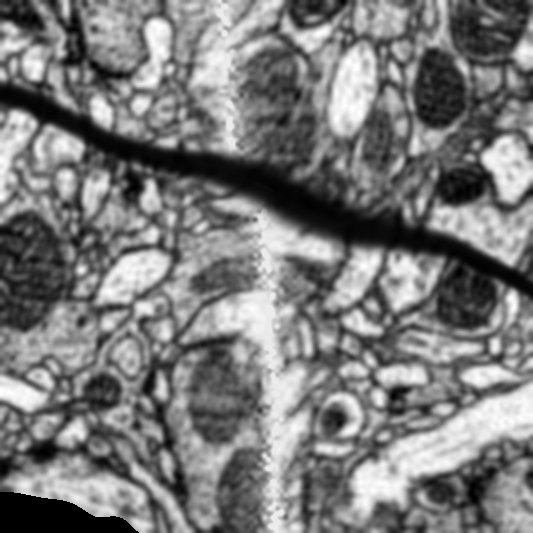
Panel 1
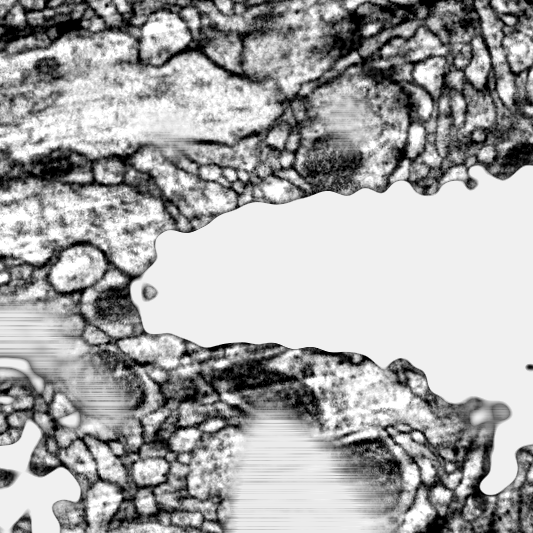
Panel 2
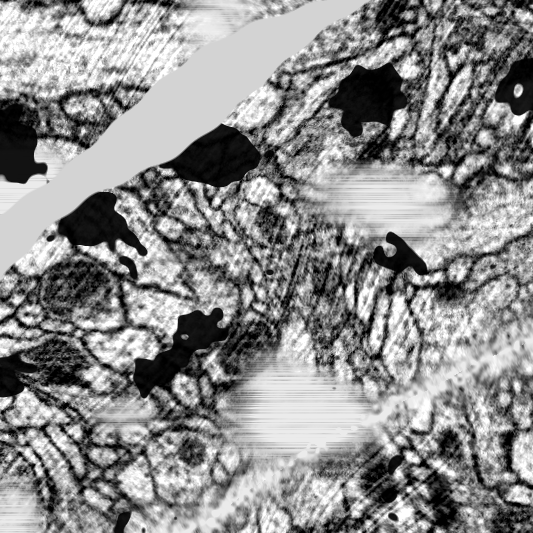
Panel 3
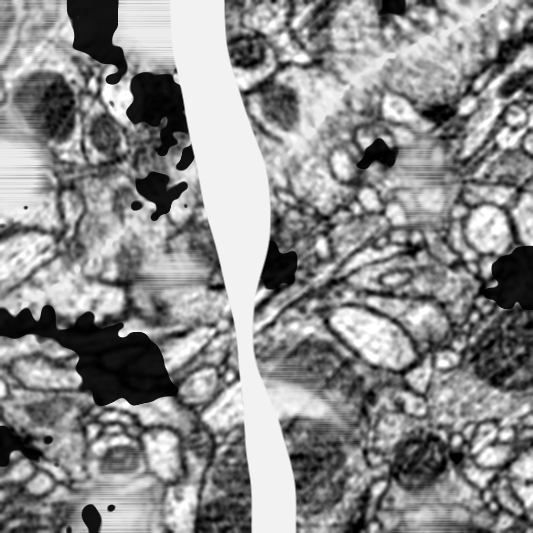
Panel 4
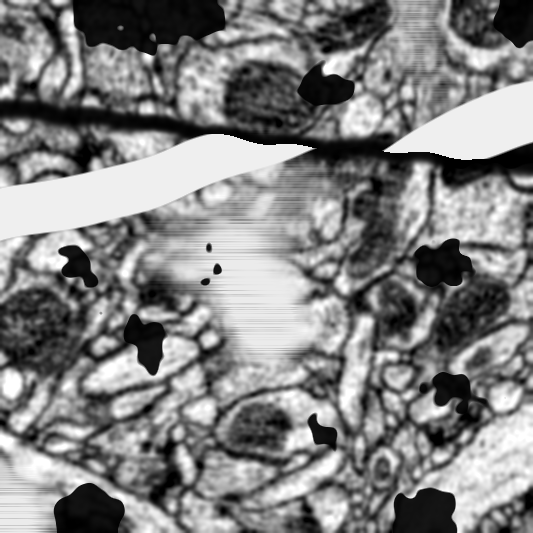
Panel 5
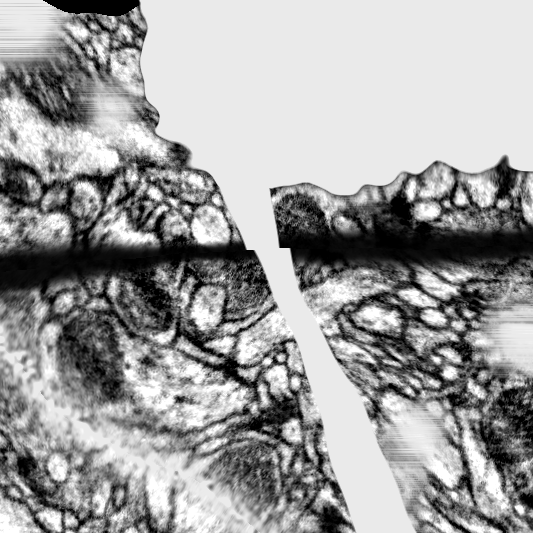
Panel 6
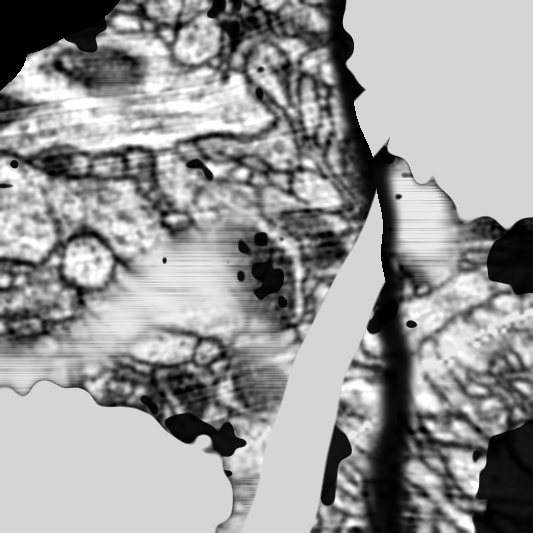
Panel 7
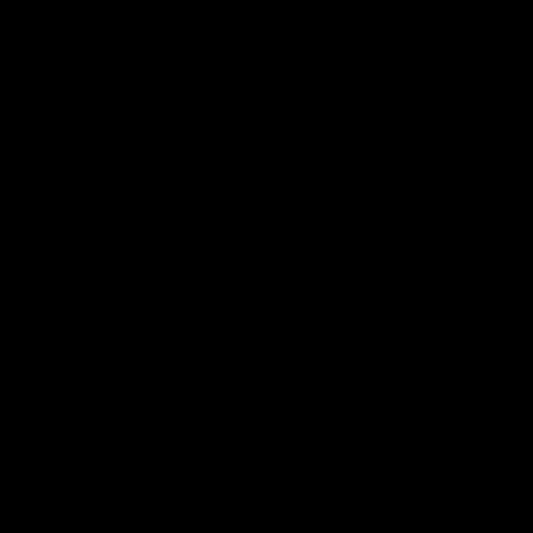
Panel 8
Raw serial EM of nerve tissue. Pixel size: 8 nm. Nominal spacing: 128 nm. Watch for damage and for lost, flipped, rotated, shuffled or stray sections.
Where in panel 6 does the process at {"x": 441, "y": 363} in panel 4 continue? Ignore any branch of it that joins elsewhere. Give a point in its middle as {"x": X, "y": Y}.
{"x": 449, "y": 425}

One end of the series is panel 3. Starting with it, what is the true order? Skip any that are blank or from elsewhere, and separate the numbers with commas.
3, 2, 7, 6, 5, 1, 4

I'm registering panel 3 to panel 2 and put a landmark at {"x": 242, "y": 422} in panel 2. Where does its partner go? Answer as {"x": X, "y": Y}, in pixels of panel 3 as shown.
{"x": 209, "y": 425}

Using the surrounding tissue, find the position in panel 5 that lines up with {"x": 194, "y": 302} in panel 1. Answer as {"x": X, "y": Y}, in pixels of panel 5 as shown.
{"x": 236, "y": 392}

